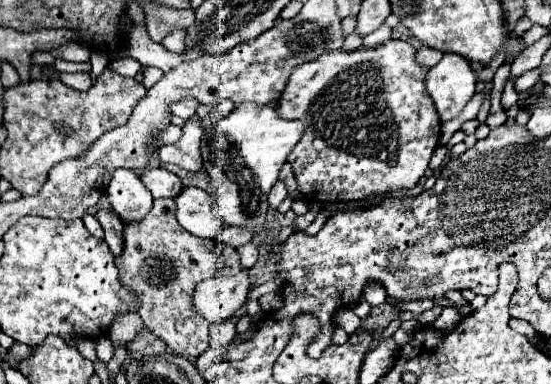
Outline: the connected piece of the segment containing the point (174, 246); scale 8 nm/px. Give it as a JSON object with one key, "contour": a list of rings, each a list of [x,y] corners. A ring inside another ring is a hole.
{"contour":[[[154,199],[150,213],[142,221],[126,223],[126,227],[124,227],[126,245],[124,245],[122,255],[116,257],[116,267],[120,273],[120,277],[118,277],[120,283],[124,287],[128,287],[138,297],[138,311],[136,313],[142,317],[146,329],[152,335],[156,335],[158,339],[162,339],[172,349],[172,353],[184,355],[188,359],[196,359],[210,345],[210,327],[192,307],[194,287],[202,279],[238,273],[242,265],[240,265],[240,255],[234,247],[218,245],[218,241],[212,241],[212,239],[194,237],[192,233],[188,233],[184,227],[178,225],[174,211],[176,211],[174,199]]]}

